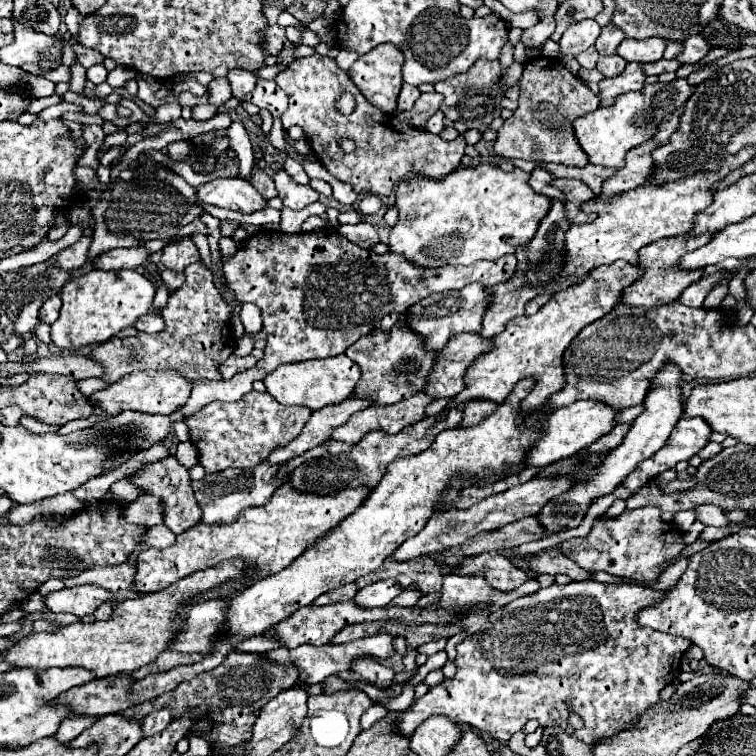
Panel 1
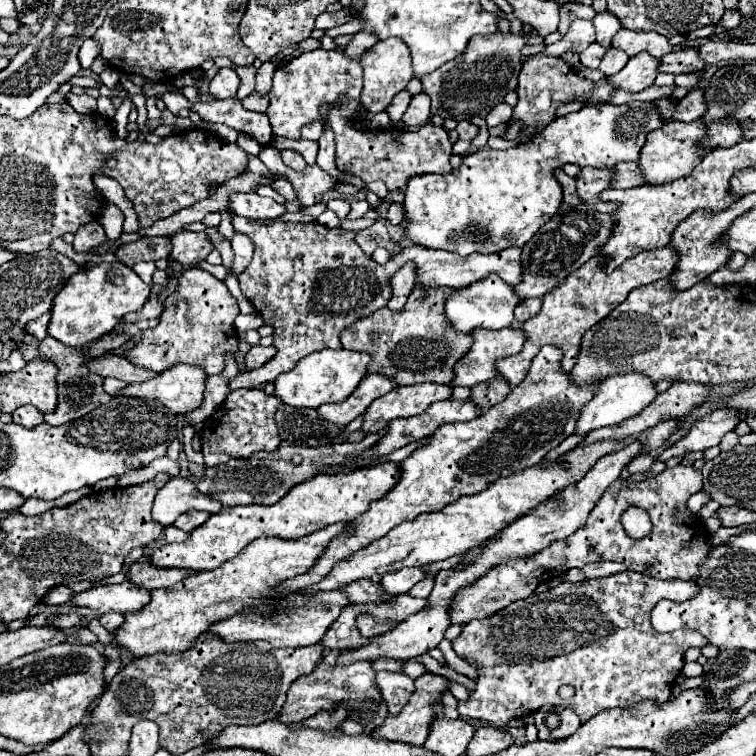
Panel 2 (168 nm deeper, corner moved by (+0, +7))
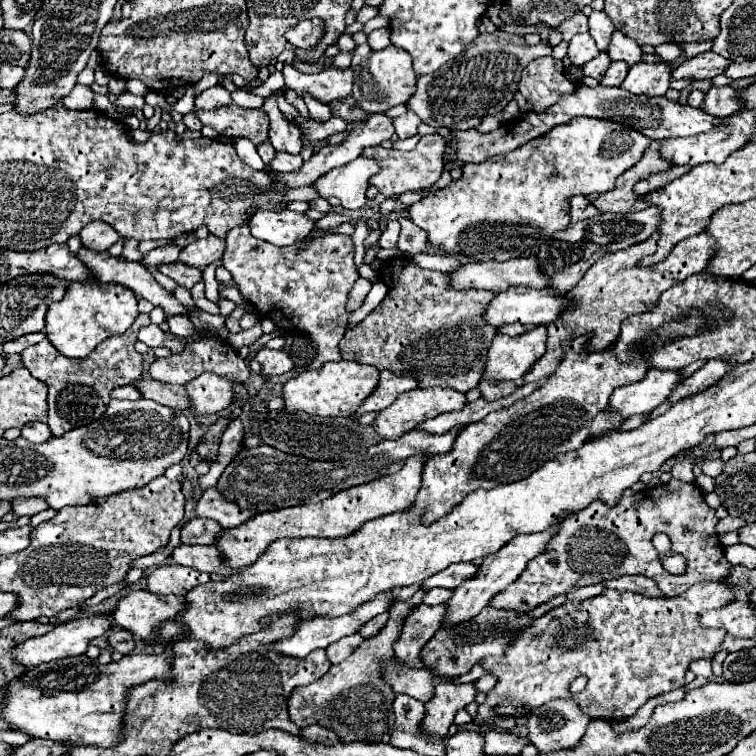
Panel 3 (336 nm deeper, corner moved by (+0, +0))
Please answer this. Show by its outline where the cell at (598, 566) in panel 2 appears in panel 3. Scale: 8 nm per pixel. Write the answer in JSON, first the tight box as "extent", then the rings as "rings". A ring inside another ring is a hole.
{"extent":[605,575,663,597],"rings":[[[623,575],[623,577],[617,577],[613,581],[605,581],[605,585],[617,587],[619,591],[637,591],[637,593],[643,593],[647,597],[661,597],[663,595],[659,591],[659,587],[655,585],[655,581],[651,581],[643,575]]]}

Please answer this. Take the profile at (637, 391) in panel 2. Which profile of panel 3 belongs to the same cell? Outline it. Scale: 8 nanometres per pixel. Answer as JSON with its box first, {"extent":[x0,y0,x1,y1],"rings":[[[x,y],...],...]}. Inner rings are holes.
{"extent":[605,369,679,419],"rings":[[[649,369],[645,379],[617,387],[611,393],[605,413],[607,415],[617,413],[623,419],[627,419],[631,415],[645,415],[645,413],[653,411],[659,403],[663,403],[677,383],[679,383],[677,371]]]}

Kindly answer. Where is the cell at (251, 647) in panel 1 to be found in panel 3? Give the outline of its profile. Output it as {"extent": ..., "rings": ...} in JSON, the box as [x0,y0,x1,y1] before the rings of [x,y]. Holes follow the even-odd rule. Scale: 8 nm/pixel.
{"extent":[267,593,393,657],"rings":[[[379,593],[377,597],[373,597],[371,601],[361,603],[355,611],[351,611],[351,613],[347,613],[347,615],[343,615],[343,617],[335,617],[335,619],[315,619],[315,621],[301,621],[301,623],[295,627],[295,631],[293,631],[291,637],[285,637],[285,639],[281,639],[281,641],[273,641],[273,643],[267,645],[267,649],[269,649],[269,651],[275,651],[275,653],[281,653],[281,655],[305,657],[305,655],[309,655],[309,653],[315,651],[315,649],[325,649],[325,647],[329,647],[331,643],[339,641],[341,637],[355,633],[363,623],[367,623],[367,621],[373,619],[375,615],[387,611],[391,603],[393,603],[391,593]]]}

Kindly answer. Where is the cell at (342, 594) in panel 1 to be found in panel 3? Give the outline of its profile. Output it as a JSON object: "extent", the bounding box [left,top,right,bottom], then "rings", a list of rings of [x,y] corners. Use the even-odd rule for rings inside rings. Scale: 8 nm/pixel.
{"extent":[393,604,445,667],"rings":[[[445,604],[435,607],[417,605],[415,609],[411,609],[411,613],[403,619],[397,641],[393,643],[395,655],[413,667],[419,667],[423,645],[437,633],[439,621],[445,616],[445,611]]]}

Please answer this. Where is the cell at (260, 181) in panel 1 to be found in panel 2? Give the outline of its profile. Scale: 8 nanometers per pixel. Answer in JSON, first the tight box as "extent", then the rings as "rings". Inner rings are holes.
{"extent":[271,180,297,200],"rings":[[[287,180],[271,182],[271,188],[273,188],[273,190],[277,190],[281,196],[285,196],[285,200],[297,200],[295,188],[293,188],[293,186],[291,186],[291,182],[287,182]]]}

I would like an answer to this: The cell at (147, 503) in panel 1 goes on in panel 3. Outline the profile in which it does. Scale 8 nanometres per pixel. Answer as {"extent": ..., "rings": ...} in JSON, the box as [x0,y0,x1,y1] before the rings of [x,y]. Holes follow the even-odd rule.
{"extent":[195,487,255,529],"rings":[[[213,487],[207,489],[201,499],[195,503],[195,515],[197,517],[207,517],[217,521],[223,529],[231,529],[253,517],[255,513],[239,509],[237,505],[231,505],[231,501],[223,501],[223,495]]]}

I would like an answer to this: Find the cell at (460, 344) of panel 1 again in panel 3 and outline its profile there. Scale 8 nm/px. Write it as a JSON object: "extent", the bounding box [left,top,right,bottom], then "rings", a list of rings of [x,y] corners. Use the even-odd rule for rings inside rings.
{"extent":[483,325,545,383],"rings":[[[545,325],[517,337],[497,333],[487,353],[483,379],[519,383],[523,373],[531,369],[531,365],[545,353],[545,341]]]}

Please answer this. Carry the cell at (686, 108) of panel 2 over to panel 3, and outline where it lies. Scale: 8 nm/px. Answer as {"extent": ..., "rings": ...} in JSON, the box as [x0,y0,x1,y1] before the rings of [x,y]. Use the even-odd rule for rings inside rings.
{"extent":[703,87,739,117],"rings":[[[711,87],[705,93],[703,101],[703,111],[709,115],[717,117],[729,117],[735,111],[739,111],[739,101],[735,101],[735,91],[733,87]]]}

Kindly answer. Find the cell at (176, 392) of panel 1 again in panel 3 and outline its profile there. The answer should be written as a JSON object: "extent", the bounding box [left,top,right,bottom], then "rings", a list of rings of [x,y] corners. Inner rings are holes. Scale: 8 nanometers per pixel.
{"extent":[185,373,233,415],"rings":[[[201,373],[185,385],[189,397],[189,413],[209,415],[227,409],[233,403],[233,383],[215,373]]]}

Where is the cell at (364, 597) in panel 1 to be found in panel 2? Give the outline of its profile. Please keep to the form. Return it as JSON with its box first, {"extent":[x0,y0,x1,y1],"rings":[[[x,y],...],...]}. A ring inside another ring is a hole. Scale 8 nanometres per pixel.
{"extent":[383,568,427,594],"rings":[[[403,568],[397,574],[385,574],[383,576],[383,590],[389,594],[407,594],[417,582],[425,578],[427,568]]]}

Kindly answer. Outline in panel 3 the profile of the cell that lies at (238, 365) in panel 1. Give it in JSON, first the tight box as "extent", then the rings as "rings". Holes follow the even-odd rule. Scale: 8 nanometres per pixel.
{"extent":[255,347,293,377],"rings":[[[263,347],[255,359],[261,363],[261,373],[265,377],[269,375],[281,375],[293,369],[293,361],[289,359],[289,355],[285,351],[271,351],[267,347]]]}

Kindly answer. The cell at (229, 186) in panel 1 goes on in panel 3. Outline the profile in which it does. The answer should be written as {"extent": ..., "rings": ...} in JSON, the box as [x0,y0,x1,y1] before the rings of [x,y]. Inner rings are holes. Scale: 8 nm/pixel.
{"extent":[249,209,315,247],"rings":[[[259,209],[249,219],[249,229],[257,239],[263,239],[277,247],[287,247],[307,237],[315,229],[315,223],[309,221],[303,213],[293,213],[287,209],[283,211]]]}

